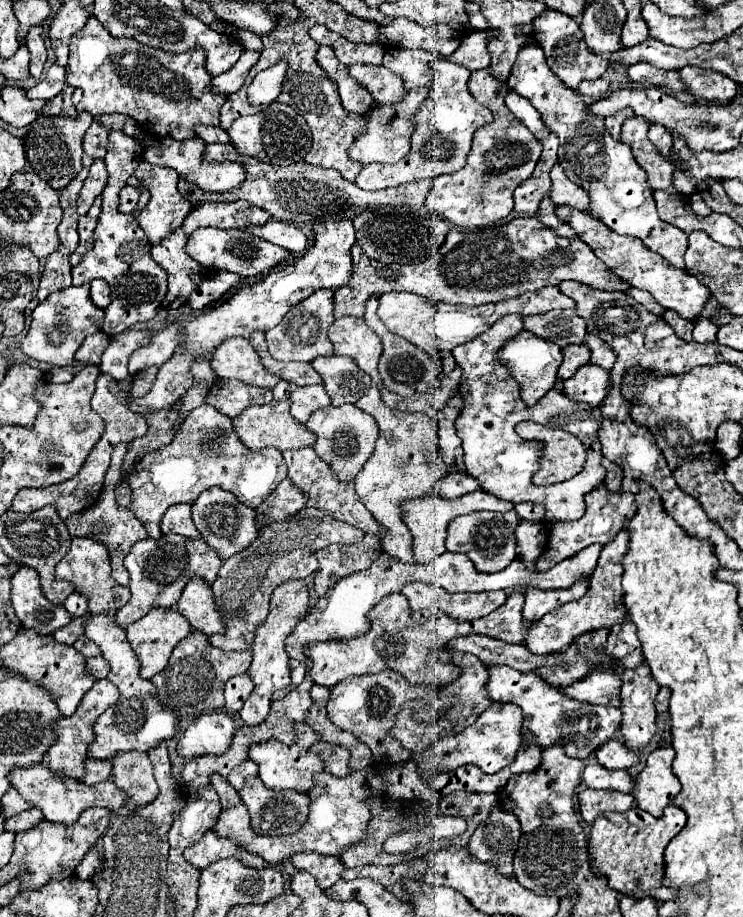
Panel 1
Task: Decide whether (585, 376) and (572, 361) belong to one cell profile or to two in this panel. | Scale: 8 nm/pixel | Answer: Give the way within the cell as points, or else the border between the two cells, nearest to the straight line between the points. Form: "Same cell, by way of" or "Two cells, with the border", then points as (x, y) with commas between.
Two cells, with the border (562, 381), (572, 377), (572, 375), (574, 375), (574, 373), (576, 373), (576, 371), (580, 367), (589, 364)

